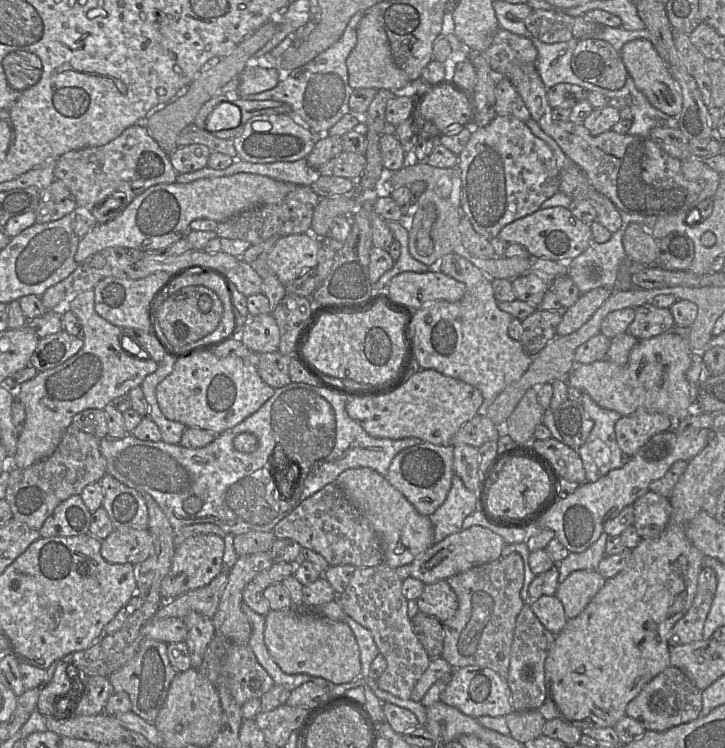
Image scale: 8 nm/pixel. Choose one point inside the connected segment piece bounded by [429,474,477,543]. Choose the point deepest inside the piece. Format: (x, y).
(460, 502)

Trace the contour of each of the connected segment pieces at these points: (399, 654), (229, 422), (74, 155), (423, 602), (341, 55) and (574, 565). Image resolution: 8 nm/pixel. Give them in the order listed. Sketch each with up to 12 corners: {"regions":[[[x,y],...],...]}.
{"regions":[[[356,567],[338,602],[387,662],[377,686],[409,700],[431,659],[395,569]],[[198,352],[156,387],[163,415],[216,435],[274,394],[238,356]],[[143,123],[54,161],[78,207],[176,181]],[[446,580],[425,585],[420,612],[442,623],[458,609]],[[365,11],[341,38],[271,90],[316,134],[350,111],[346,59]],[[609,535],[587,550],[570,553],[558,566],[559,583],[572,572],[596,571]]]}

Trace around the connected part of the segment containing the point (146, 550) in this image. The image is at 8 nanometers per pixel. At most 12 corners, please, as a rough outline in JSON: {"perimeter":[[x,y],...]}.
{"perimeter":[[114,529],[101,541],[109,563],[139,565],[152,552],[148,529]]}

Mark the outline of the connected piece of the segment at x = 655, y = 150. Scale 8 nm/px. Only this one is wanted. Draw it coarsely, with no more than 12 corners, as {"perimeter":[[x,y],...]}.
{"perimeter":[[537,71],[511,83],[619,211],[662,216],[702,181],[649,138],[555,120]]}

